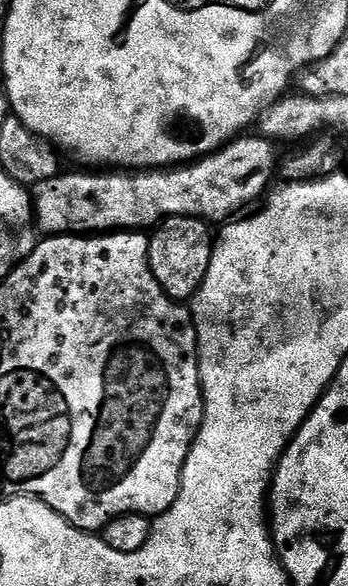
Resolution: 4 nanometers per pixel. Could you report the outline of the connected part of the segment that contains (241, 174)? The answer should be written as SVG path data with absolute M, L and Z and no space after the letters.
M245 133L209 155L203 155L191 163L176 167L109 169L104 173L90 173L85 169L77 169L81 171L73 171L70 175L62 173L47 181L39 181L31 189L35 227L42 236L48 237L50 235L104 235L114 231L145 233L160 227L166 219L175 217L201 219L210 225L224 225L234 217L240 216L244 212L241 211L244 207L251 206L257 198L260 200L270 190L269 182L272 181L273 175L275 179L275 172L279 167L277 150L279 147L274 140L264 138L257 133Z

